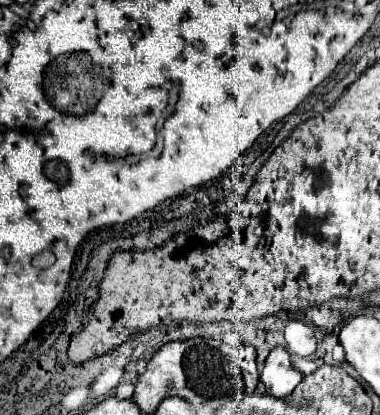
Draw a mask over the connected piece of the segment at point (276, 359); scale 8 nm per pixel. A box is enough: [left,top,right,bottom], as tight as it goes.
[261,346,303,398]

